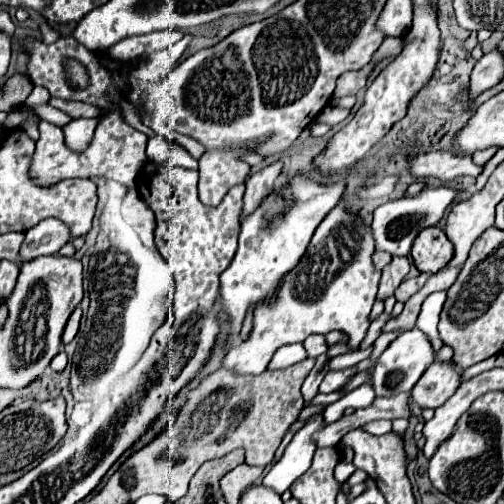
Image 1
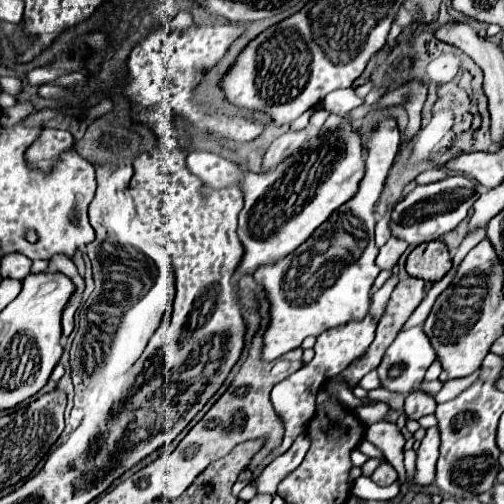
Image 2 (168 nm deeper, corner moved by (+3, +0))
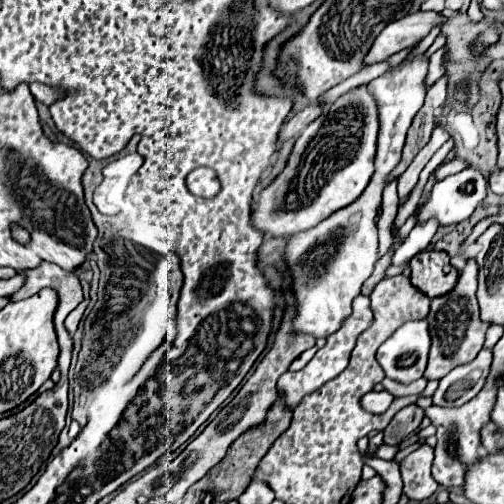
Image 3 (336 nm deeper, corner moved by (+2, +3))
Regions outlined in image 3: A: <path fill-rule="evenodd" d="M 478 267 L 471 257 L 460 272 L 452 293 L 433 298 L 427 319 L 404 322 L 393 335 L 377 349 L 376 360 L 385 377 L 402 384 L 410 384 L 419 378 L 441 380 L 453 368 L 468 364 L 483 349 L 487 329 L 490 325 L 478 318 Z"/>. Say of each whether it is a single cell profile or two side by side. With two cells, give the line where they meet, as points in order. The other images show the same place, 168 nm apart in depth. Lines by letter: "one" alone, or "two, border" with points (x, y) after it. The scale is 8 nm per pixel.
A: two, border (426, 319), (430, 346), (423, 376)

